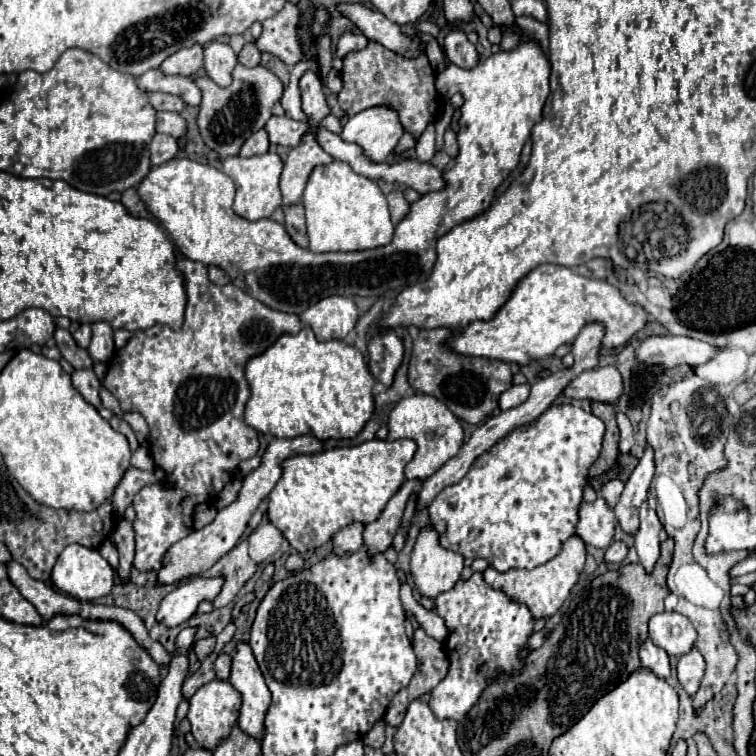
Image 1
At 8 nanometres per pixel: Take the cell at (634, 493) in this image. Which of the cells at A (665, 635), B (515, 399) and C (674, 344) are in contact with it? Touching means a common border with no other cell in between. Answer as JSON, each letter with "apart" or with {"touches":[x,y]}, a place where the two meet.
{"A":"apart","B":"apart","C":"apart"}

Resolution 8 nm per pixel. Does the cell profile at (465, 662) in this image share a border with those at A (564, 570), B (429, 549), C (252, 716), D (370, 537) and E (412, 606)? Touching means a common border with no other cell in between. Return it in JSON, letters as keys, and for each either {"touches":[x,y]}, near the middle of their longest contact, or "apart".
{"A":{"touches":[508,597]},"B":{"touches":[449,590]},"C":"apart","D":"apart","E":{"touches":[444,624]}}

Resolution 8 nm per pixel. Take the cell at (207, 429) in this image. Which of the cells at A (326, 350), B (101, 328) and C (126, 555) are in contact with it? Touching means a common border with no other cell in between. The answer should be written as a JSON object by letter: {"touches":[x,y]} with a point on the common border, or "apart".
{"A":{"touches":[247,380]},"B":{"touches":[112,357]},"C":{"touches":[134,544]}}

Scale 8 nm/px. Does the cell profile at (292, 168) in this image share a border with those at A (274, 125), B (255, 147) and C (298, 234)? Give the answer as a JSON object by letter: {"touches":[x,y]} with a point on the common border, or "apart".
{"A":{"touches":[300,143]},"B":"apart","C":{"touches":[291,205]}}

